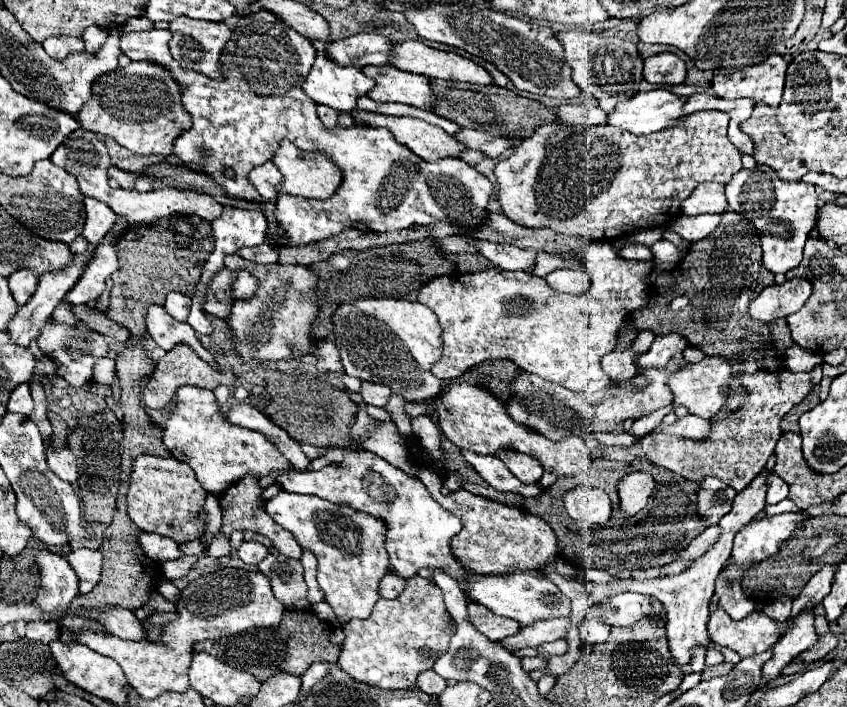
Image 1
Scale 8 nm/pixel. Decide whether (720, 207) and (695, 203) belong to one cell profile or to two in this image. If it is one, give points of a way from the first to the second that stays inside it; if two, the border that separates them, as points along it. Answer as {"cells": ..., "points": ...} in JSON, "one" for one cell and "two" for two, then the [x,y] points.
{"cells":"one","points":[[708,198]]}

